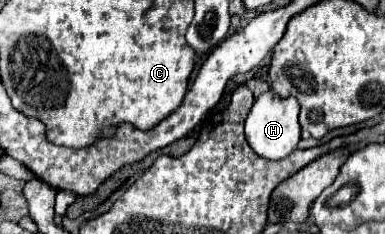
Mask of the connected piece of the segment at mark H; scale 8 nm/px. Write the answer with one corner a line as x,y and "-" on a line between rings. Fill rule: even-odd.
267,90
261,94
253,108
249,110
249,116
245,120
245,138
251,150
255,150
265,160
283,160
289,156
301,138
301,126
299,126
299,102
295,98
279,98
273,90

